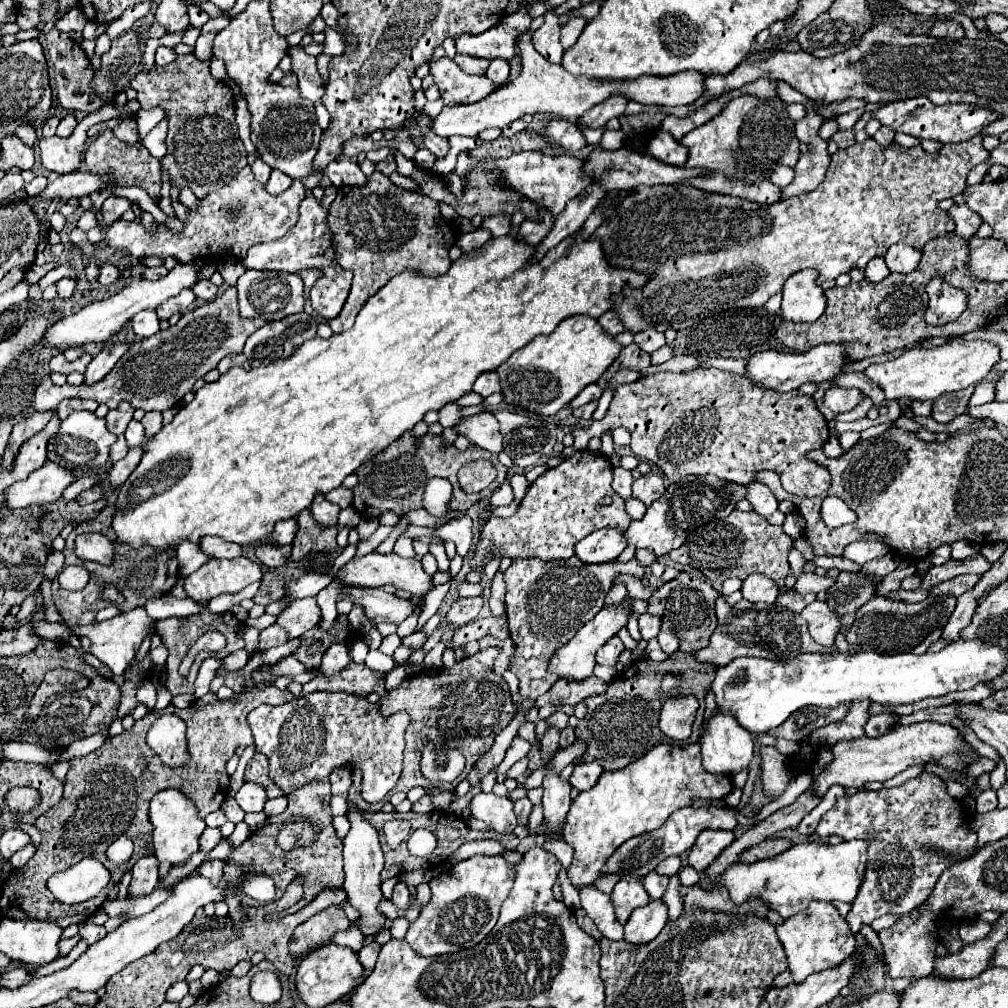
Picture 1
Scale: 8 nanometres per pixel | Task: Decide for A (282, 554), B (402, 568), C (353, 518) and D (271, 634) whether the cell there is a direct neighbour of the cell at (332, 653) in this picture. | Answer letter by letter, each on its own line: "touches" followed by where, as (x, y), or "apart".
A: apart
B: apart
C: apart
D: apart

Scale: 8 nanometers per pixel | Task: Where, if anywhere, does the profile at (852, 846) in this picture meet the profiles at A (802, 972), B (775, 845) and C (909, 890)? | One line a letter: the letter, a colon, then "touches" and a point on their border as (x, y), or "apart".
A: touches (807, 905)
B: touches (768, 858)
C: touches (867, 860)

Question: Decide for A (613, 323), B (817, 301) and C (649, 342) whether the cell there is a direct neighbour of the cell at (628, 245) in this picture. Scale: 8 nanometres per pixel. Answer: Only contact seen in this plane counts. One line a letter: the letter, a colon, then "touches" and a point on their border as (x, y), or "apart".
A: touches (620, 318)
B: touches (799, 271)
C: touches (650, 327)

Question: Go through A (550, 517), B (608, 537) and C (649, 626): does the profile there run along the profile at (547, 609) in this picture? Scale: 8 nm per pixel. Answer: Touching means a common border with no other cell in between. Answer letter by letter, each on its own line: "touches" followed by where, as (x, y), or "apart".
A: touches (544, 559)
B: touches (593, 563)
C: apart

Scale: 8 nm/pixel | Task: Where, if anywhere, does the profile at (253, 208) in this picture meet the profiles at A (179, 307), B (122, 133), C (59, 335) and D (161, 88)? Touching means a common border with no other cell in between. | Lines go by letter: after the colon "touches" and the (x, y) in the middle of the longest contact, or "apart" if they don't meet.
A: apart
B: apart
C: touches (191, 262)
D: touches (223, 185)

